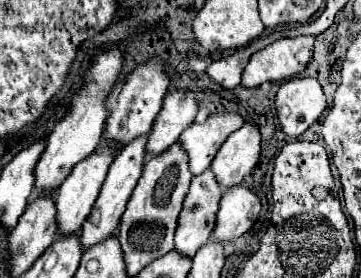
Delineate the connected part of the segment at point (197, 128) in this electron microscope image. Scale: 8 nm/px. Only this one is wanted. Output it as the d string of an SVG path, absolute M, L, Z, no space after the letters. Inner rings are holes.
M216 113L204 123L192 123L186 131L182 131L180 141L190 157L190 171L194 175L206 171L226 137L242 125L244 117L238 113Z

